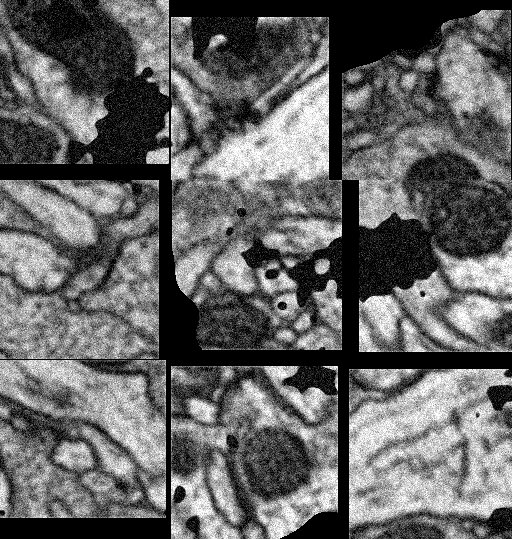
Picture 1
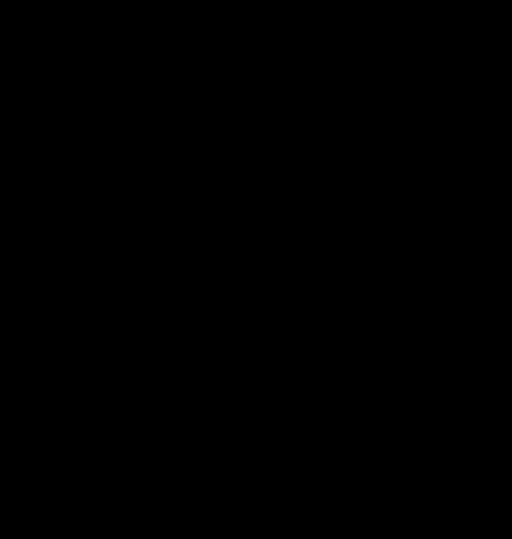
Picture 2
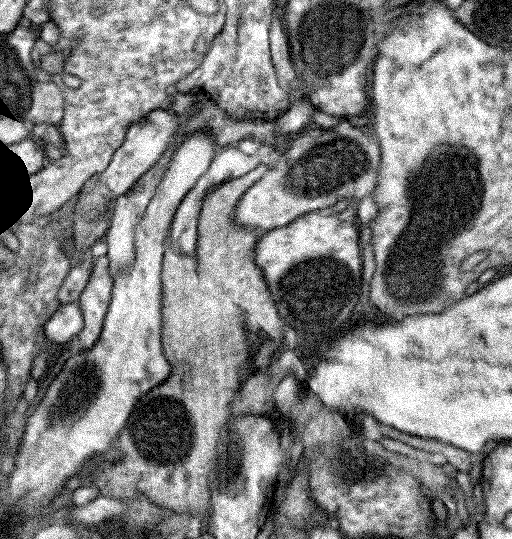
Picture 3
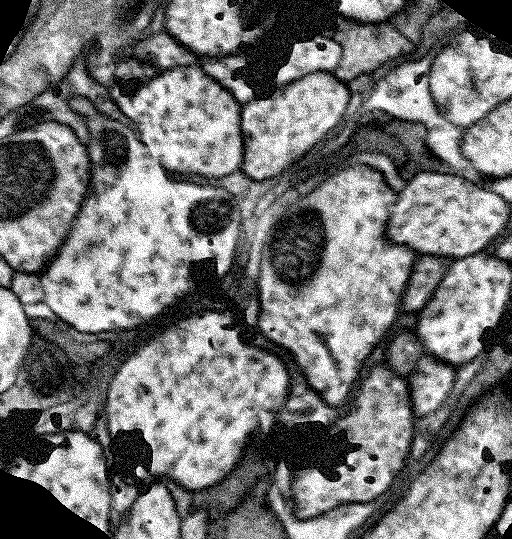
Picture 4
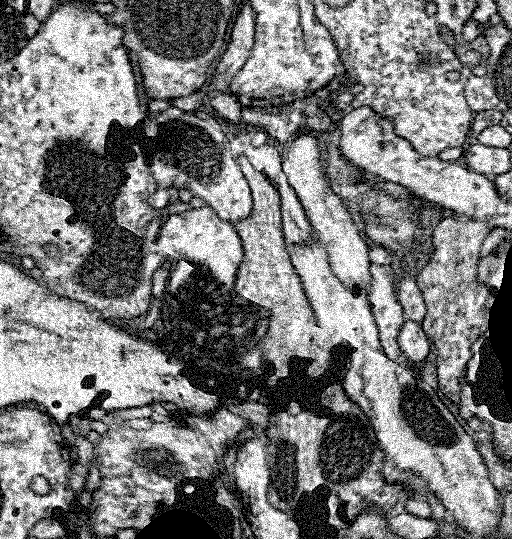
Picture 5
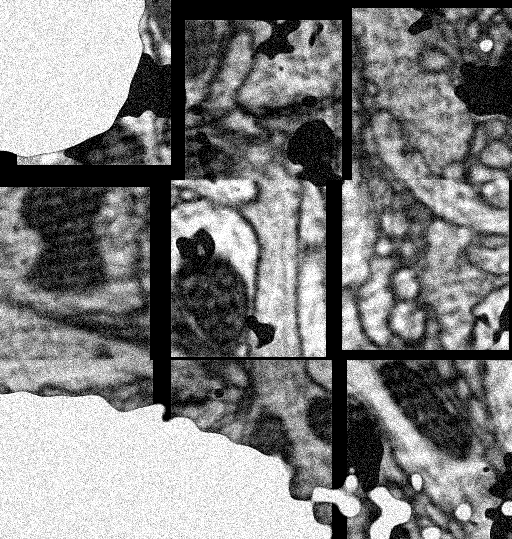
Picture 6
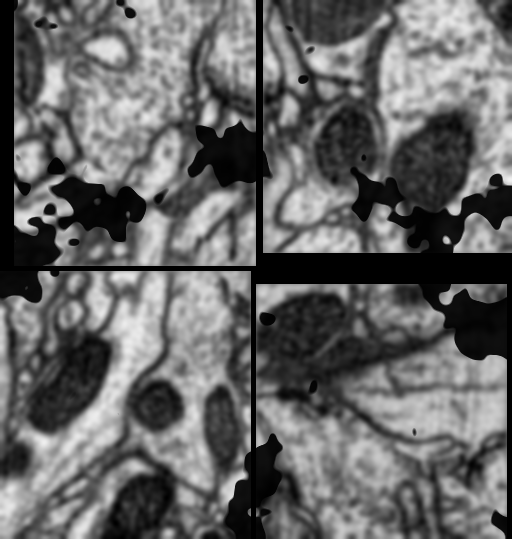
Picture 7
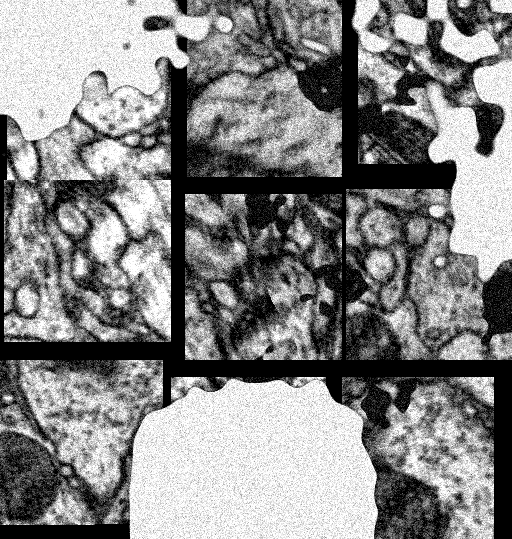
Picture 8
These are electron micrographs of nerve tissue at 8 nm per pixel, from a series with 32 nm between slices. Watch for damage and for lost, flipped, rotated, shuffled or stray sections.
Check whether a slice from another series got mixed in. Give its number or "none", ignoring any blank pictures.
4

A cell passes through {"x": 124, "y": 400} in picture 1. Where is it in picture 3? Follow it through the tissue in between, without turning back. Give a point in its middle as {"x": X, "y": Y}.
{"x": 78, "y": 420}

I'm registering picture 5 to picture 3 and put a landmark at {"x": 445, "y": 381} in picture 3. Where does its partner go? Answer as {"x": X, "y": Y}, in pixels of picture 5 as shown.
{"x": 57, "y": 352}

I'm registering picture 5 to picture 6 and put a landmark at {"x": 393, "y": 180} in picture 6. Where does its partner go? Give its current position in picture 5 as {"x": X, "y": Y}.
{"x": 378, "y": 186}

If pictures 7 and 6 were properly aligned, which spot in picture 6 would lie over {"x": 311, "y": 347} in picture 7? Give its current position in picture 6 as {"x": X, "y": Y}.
{"x": 211, "y": 334}

